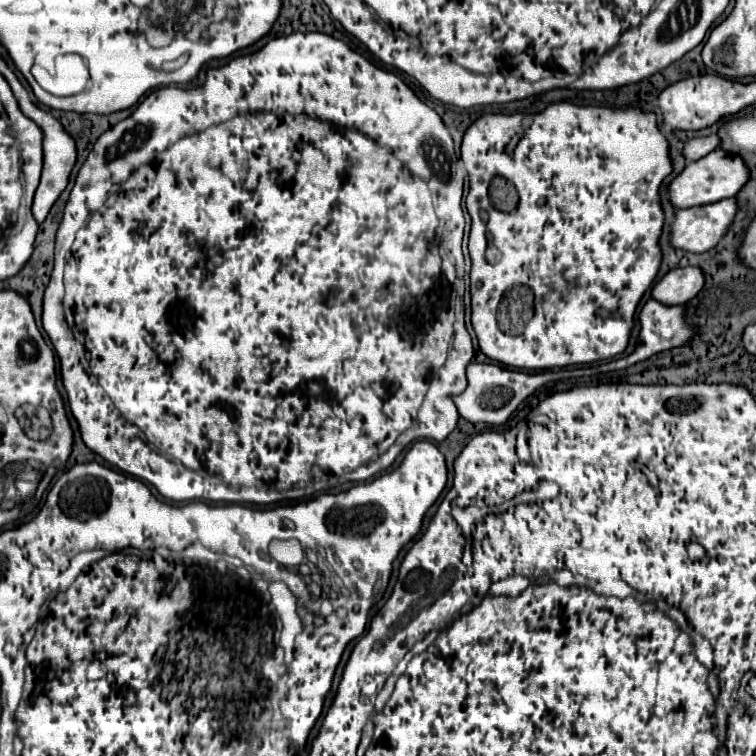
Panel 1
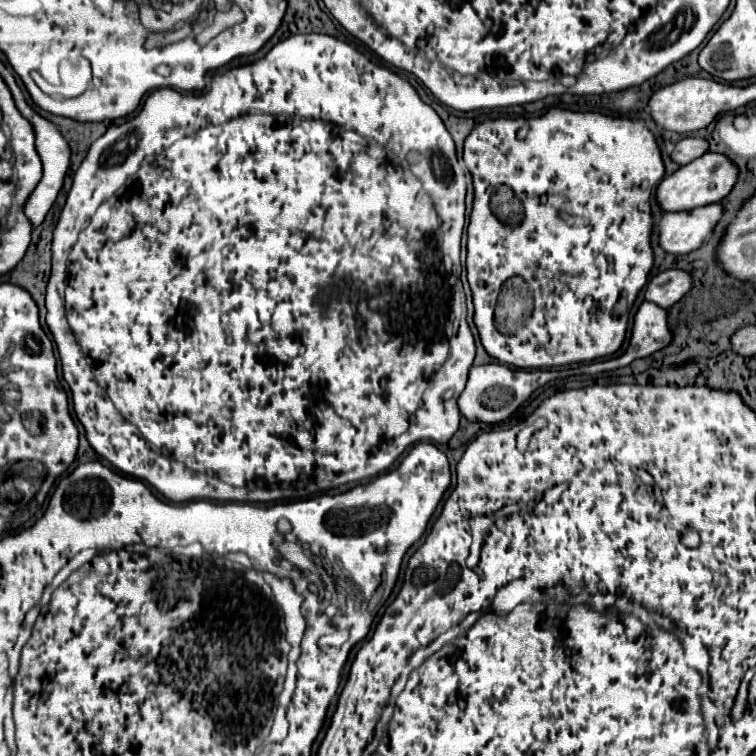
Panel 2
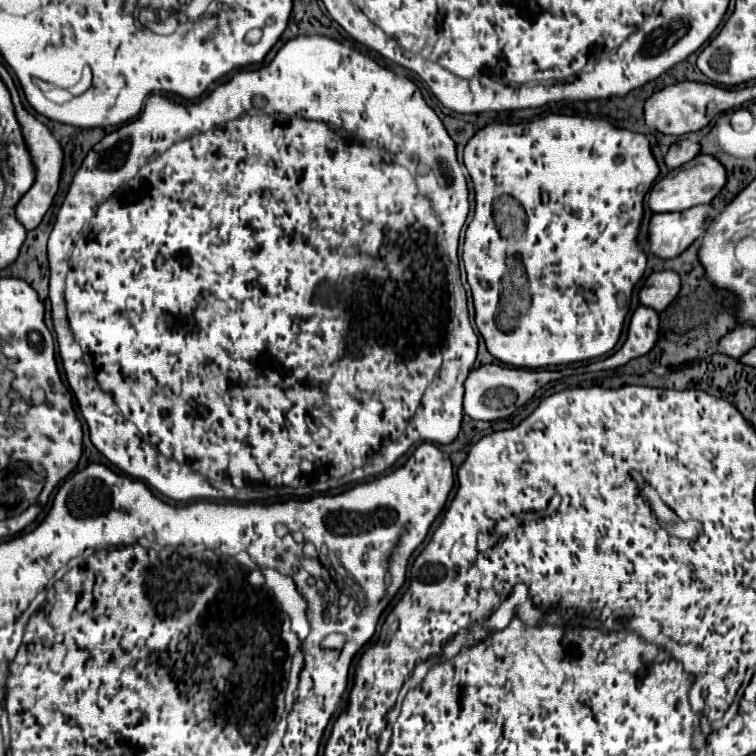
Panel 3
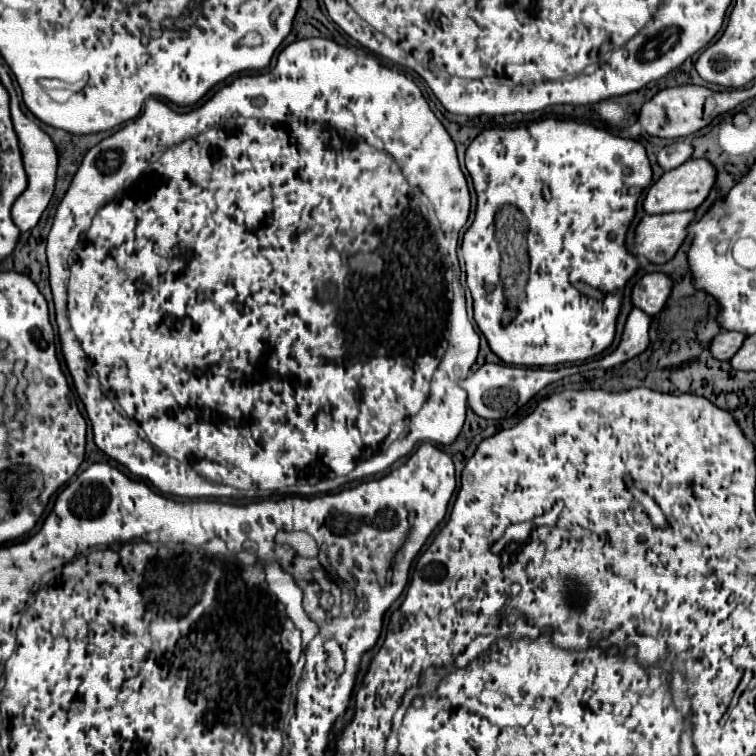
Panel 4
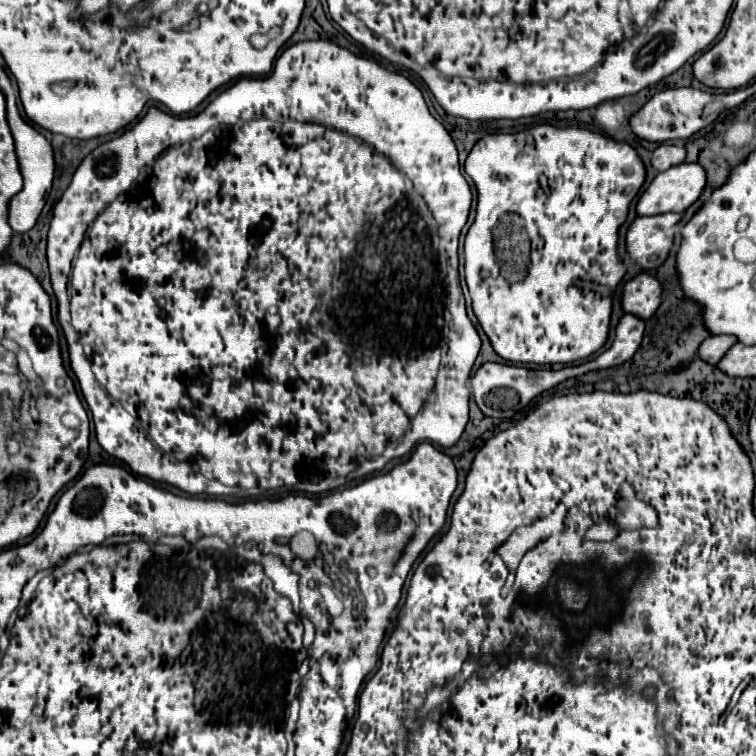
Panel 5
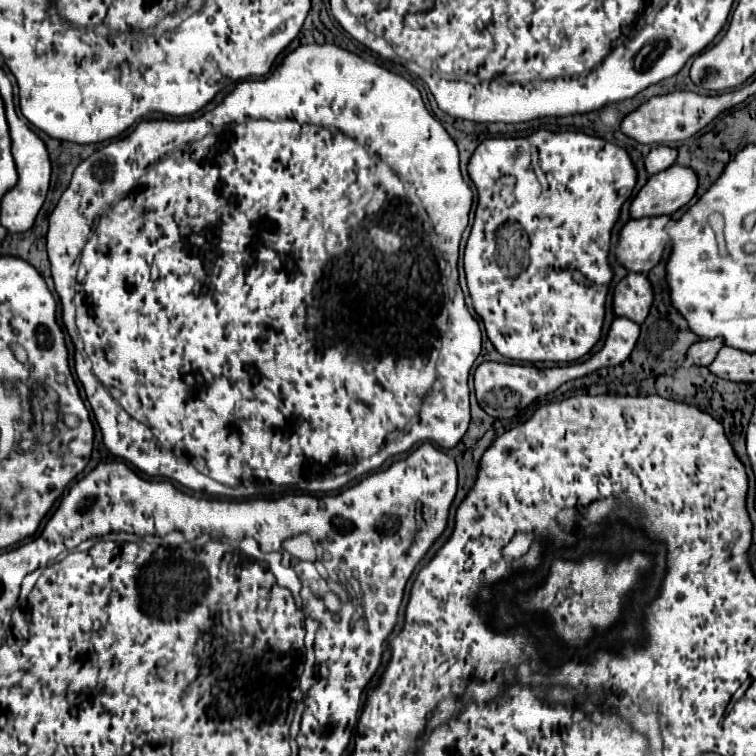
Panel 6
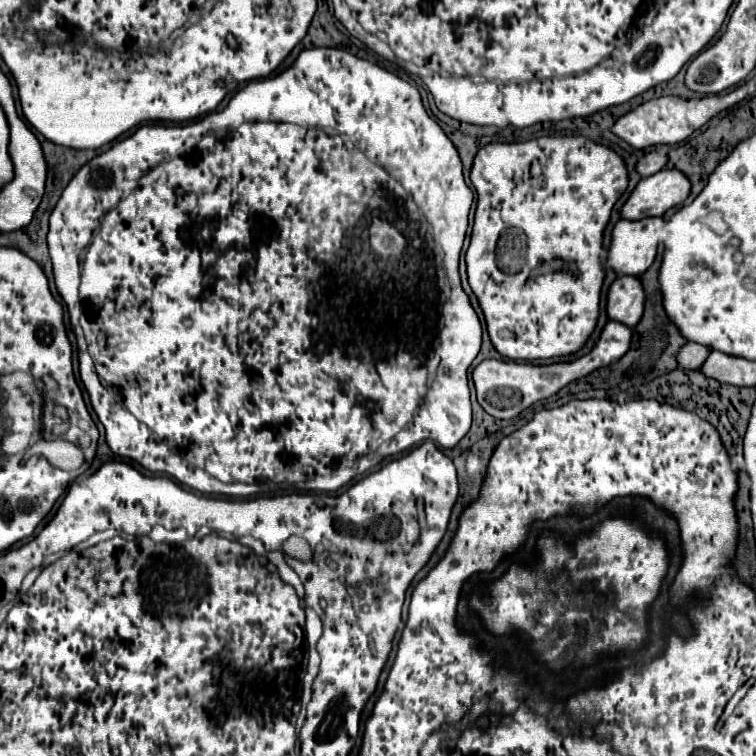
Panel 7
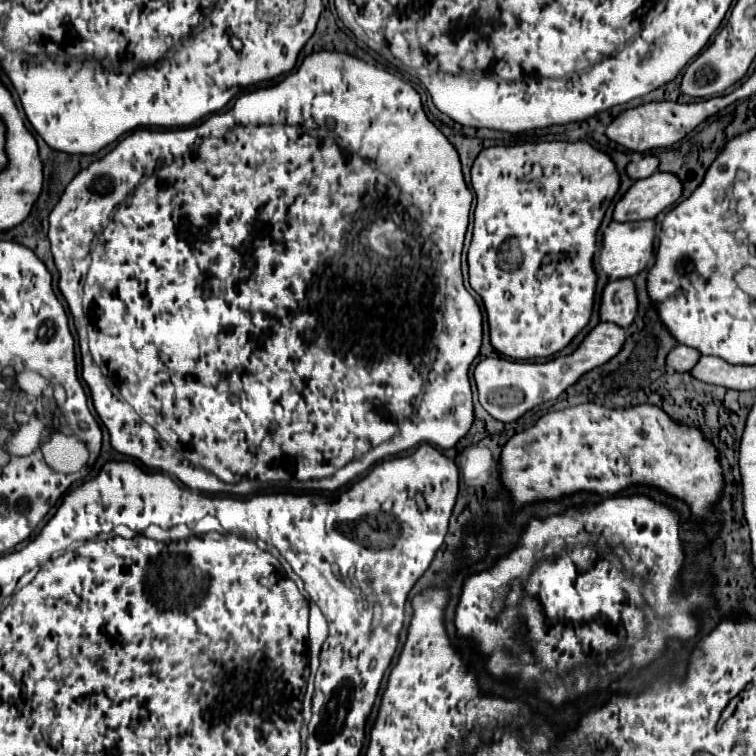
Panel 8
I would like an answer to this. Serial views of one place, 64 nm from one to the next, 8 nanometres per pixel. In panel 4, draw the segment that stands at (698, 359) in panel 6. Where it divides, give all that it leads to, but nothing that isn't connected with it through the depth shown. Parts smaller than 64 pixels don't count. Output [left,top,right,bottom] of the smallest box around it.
[710,332,748,360]

